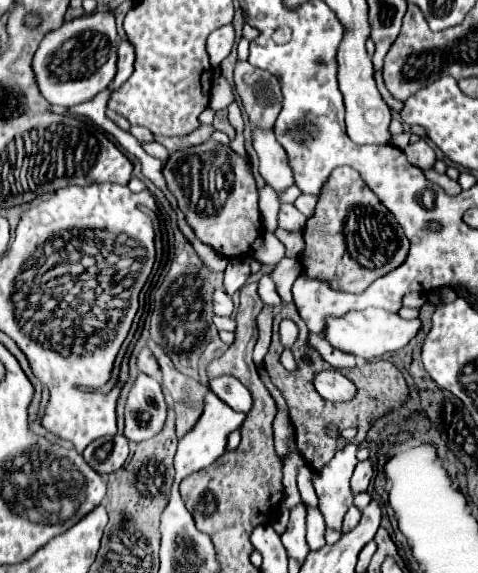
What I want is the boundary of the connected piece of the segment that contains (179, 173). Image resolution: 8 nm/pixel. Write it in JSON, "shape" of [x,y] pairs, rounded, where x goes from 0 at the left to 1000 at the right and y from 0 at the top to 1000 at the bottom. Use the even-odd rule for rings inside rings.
{"shape":[[[429,246],[395,260],[374,260],[354,271],[341,291],[349,330],[370,347],[395,396],[421,424],[437,428],[458,445],[487,452],[525,438],[529,421],[546,410],[550,389],[538,361],[538,323],[521,302],[517,277],[504,277],[479,257],[450,246]],[[467,288],[479,288],[479,312],[467,312]]]}

